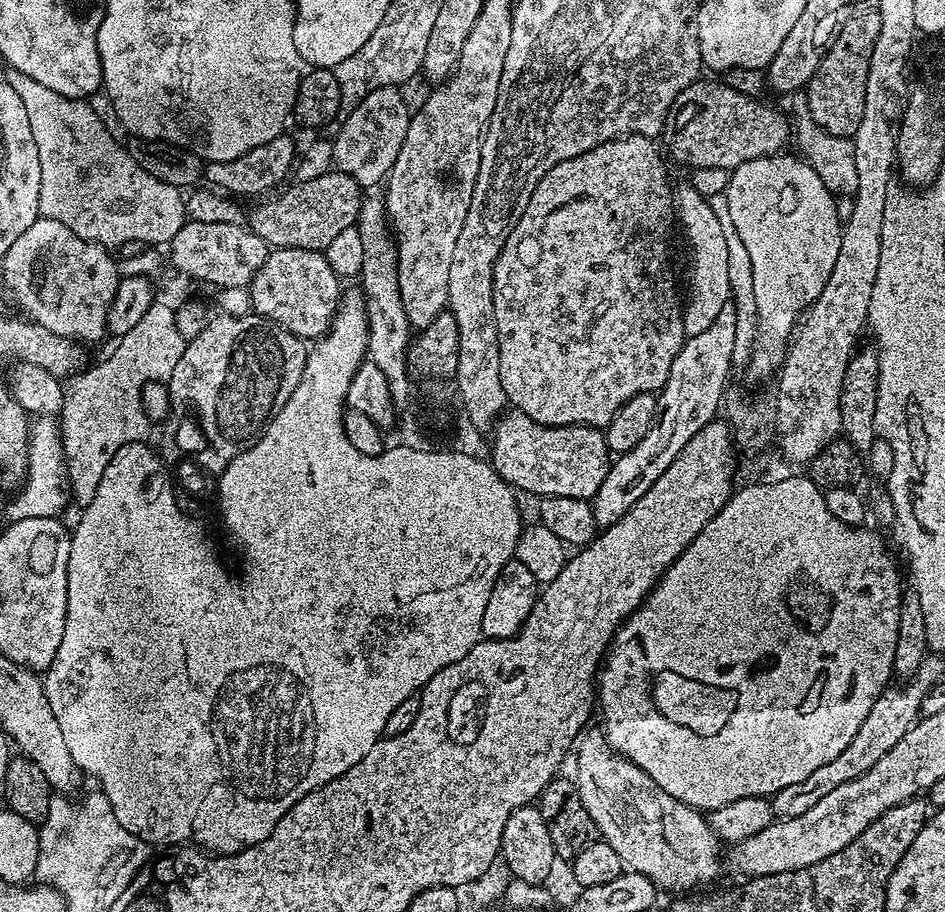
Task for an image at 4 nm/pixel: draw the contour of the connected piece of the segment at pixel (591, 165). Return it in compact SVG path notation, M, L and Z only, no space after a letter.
M619 136L616 140L602 142L578 158L558 162L538 182L522 218L512 228L494 266L494 318L498 326L498 358L500 381L508 404L534 422L551 428L567 424L584 424L587 428L608 427L610 418L634 394L656 394L666 382L675 355L686 339L681 293L676 293L676 280L672 277L672 264L668 261L668 231L674 228L674 188L668 185L668 172L664 169L665 157L647 136Z

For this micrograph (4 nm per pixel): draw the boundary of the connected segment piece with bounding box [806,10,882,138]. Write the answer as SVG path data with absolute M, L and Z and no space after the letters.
M879 11L863 12L843 24L835 40L828 45L828 53L821 58L818 70L810 78L806 89L810 114L814 114L814 122L818 122L822 130L835 136L851 138L856 135L858 122L862 122L862 110L866 106L866 78L870 74L870 54L874 54L874 42L878 42L878 29L881 26Z

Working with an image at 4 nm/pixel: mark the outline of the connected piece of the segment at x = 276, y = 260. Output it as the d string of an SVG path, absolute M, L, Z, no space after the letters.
M301 248L269 251L266 262L262 262L250 285L255 315L273 320L275 324L290 330L290 334L308 342L325 335L332 325L332 317L336 315L336 306L342 295L340 280L331 262L323 251L311 252Z

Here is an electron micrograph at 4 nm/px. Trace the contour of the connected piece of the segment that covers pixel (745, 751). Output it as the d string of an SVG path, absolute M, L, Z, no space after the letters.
M807 475L788 476L785 480L772 480L769 484L748 484L741 492L740 489L733 491L726 506L722 506L720 513L702 529L698 538L694 538L694 542L690 542L690 546L686 546L684 553L664 571L664 575L652 587L644 603L639 604L628 615L628 619L621 624L620 629L612 638L612 643L608 645L608 651L604 653L598 669L598 716L600 712L601 718L604 719L604 725L602 725L604 739L615 752L625 756L630 762L634 762L634 766L646 770L646 774L650 774L650 778L654 778L654 782L658 782L658 786L662 786L662 790L666 790L666 794L678 798L678 802L688 804L697 810L721 808L738 798L754 798L755 796L771 798L778 790L782 790L786 786L794 786L794 782L803 782L809 774L814 774L814 770L826 766L826 762L834 762L834 758L838 758L838 754L842 754L842 750L846 750L846 746L850 746L850 742L854 739L854 734L858 734L862 722L866 722L866 714L870 714L870 706L874 706L874 702L878 702L878 698L885 688L889 687L891 680L888 679L893 679L894 676L892 663L894 662L894 646L898 642L898 610L900 609L901 595L900 572L896 569L891 554L884 549L883 542L868 529L868 526L851 528L846 526L846 522L838 522L838 518L834 518L834 514L830 514L830 510L826 510L824 492L814 481L809 480Z

